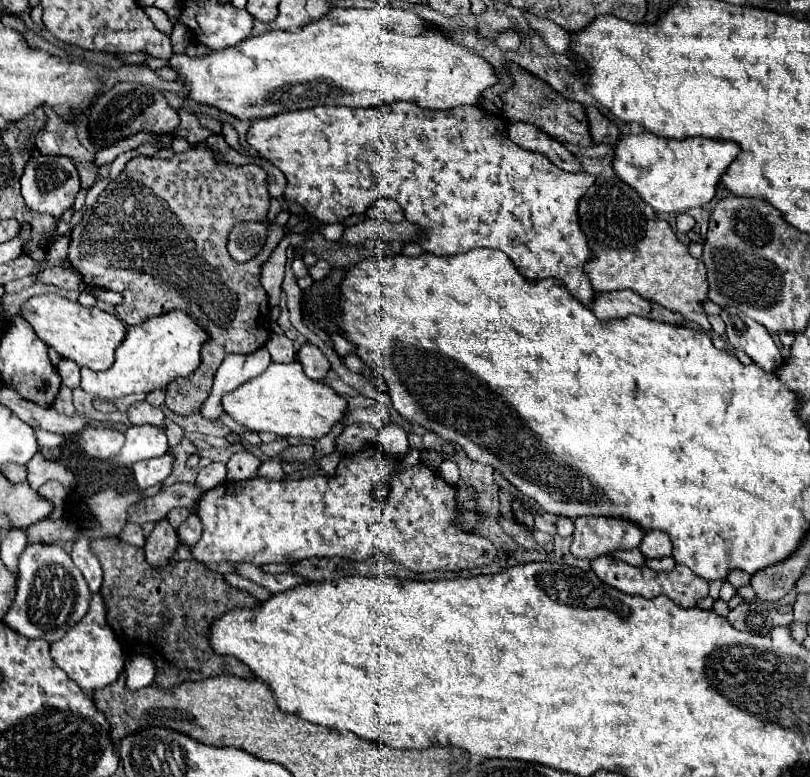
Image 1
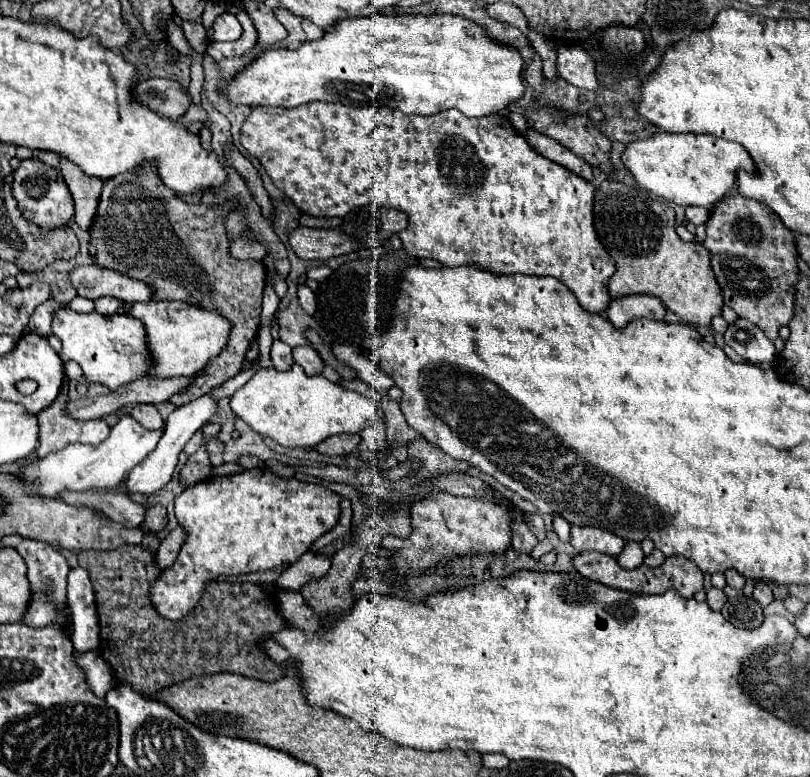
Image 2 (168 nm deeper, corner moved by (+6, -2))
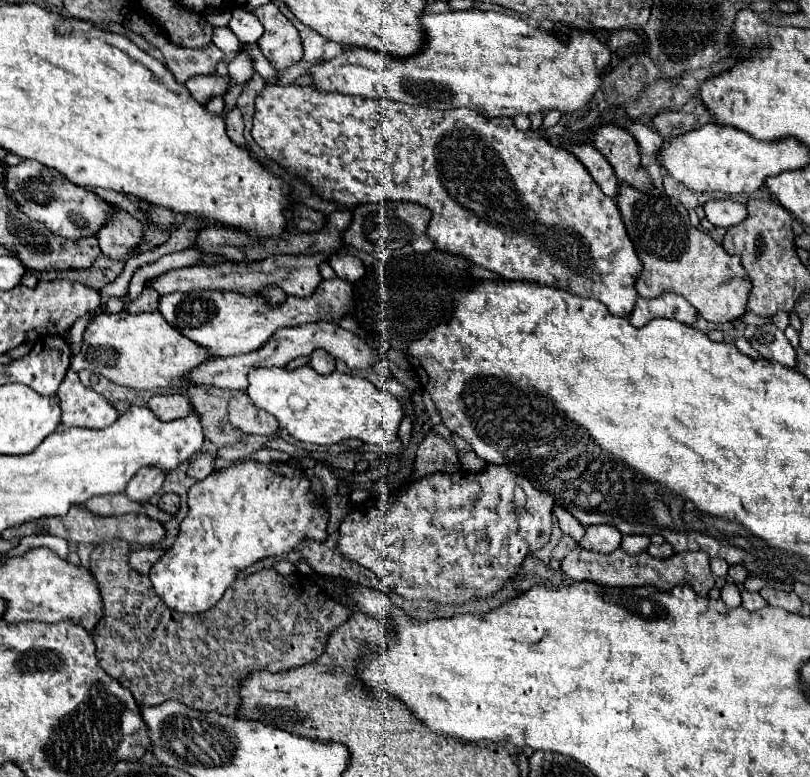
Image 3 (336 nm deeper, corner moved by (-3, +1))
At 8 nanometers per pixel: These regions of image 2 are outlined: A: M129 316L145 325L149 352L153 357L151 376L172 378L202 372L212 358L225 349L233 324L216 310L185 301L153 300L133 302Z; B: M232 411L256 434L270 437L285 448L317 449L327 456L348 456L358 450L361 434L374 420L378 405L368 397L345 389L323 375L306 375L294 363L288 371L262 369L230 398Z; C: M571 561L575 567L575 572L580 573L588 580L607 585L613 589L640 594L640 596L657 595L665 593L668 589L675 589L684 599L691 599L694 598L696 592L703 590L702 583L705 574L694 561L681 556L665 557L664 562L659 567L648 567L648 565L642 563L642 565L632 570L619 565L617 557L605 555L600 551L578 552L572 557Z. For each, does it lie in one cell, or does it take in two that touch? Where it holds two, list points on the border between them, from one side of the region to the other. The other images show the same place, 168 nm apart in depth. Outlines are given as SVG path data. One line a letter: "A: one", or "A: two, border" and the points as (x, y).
A: one
B: two, border (360, 434), (338, 433), (325, 438), (316, 448)
C: one

